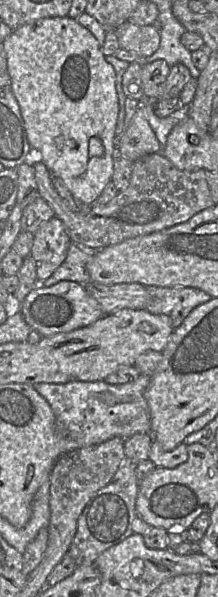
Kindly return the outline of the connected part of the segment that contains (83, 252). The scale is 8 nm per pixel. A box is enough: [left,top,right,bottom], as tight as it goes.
[40,242,96,287]

